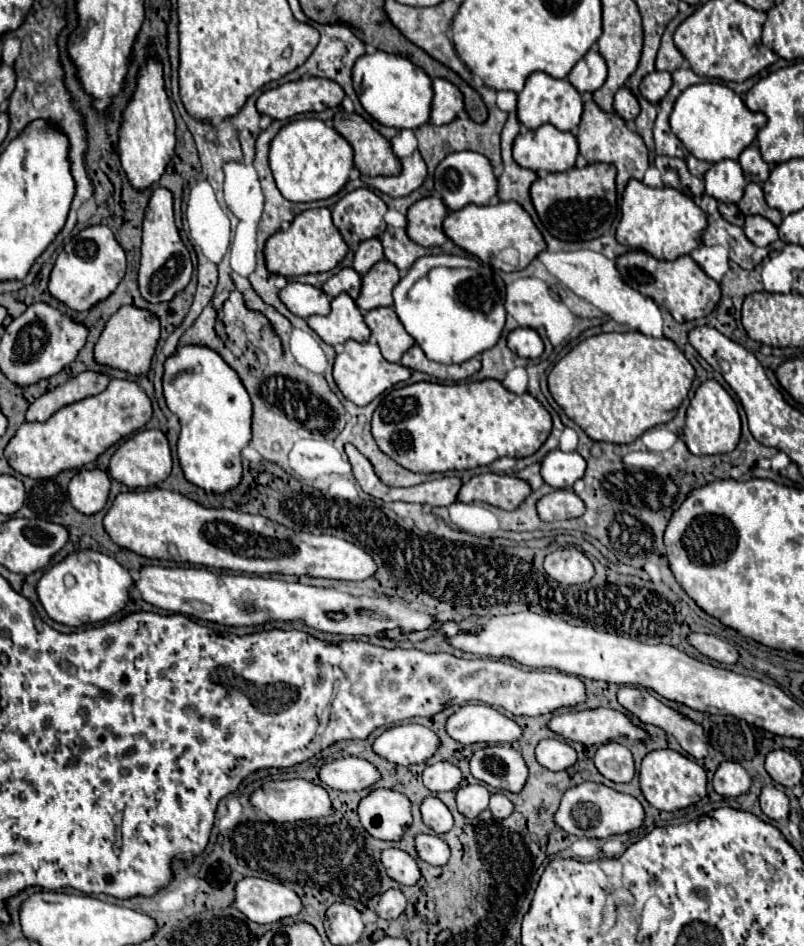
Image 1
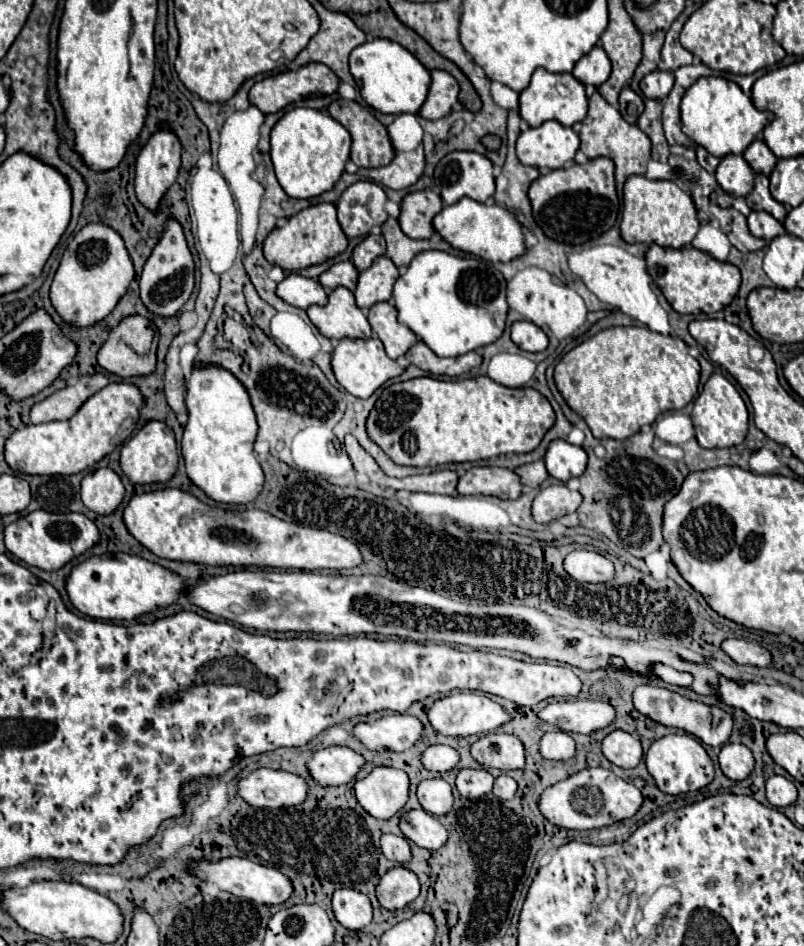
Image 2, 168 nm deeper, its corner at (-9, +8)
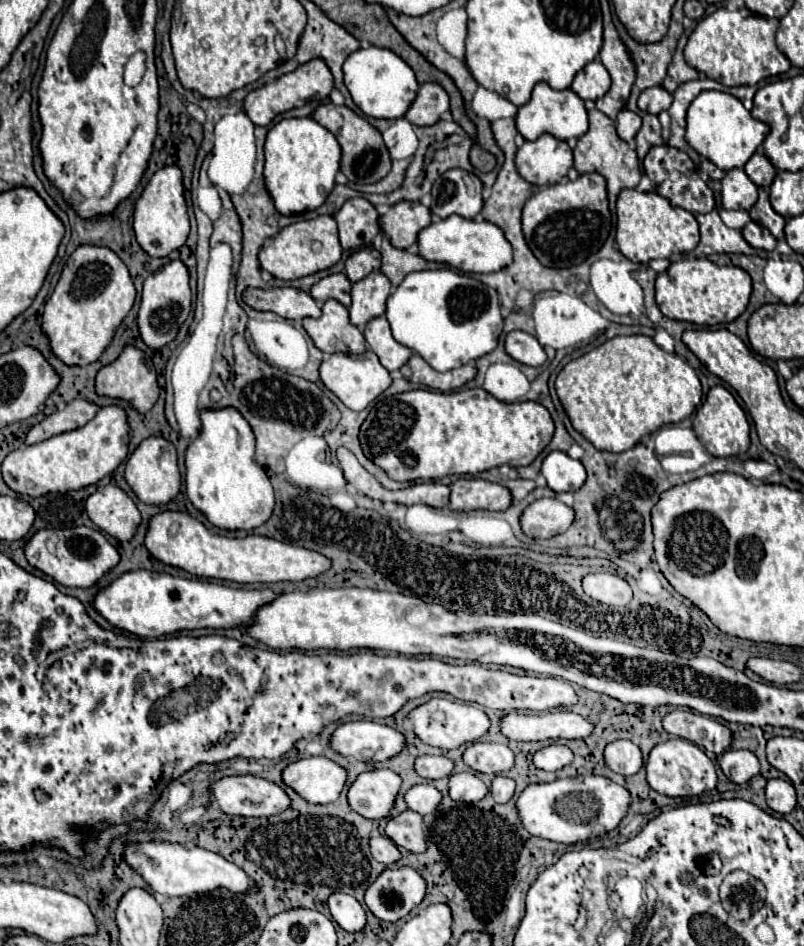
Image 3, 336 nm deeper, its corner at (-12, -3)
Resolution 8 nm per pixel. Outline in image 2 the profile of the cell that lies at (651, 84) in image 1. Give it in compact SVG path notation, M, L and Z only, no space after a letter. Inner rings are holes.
M654 70L640 80L640 90L644 92L644 96L654 100L664 100L670 94L672 86L674 86L674 74L662 70Z

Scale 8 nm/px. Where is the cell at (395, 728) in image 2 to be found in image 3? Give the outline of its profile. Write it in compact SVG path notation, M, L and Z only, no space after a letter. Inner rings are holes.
M351 721L335 729L331 747L357 761L385 761L405 749L405 735L375 721Z

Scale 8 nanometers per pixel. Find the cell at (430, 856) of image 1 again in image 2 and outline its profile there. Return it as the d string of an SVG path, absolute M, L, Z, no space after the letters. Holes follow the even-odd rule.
M422 808L404 812L400 818L400 830L410 842L414 842L420 848L428 848L428 850L442 848L448 836L446 828Z

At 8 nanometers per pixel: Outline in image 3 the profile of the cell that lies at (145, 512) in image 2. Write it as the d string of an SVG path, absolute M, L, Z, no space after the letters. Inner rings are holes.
M163 511L149 519L145 533L147 551L165 565L179 567L195 577L225 579L235 583L275 583L275 581L303 581L317 577L329 569L329 559L305 547L293 547L263 535L225 537L211 533L201 521L183 511Z

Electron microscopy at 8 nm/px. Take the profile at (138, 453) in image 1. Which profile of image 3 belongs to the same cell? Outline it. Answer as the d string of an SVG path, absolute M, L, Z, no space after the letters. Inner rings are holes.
M149 437L141 441L141 445L125 463L125 481L129 483L131 491L139 497L139 501L151 505L169 503L181 489L181 473L177 467L175 445L165 437Z

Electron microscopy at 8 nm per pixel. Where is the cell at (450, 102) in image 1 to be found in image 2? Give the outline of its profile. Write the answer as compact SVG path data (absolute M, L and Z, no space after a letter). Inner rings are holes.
M434 70L430 72L430 90L426 96L426 102L420 106L418 116L422 118L442 118L450 112L452 104L458 102L458 82L454 80L454 76L450 76L448 72L442 70Z

